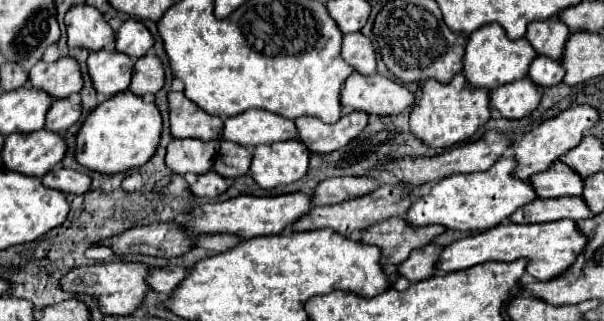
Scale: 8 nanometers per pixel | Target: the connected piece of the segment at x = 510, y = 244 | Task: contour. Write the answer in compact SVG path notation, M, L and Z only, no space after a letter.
M559 219L551 223L539 223L539 225L497 225L493 229L487 229L483 233L459 239L445 247L441 253L441 259L437 263L437 269L443 273L459 271L473 267L477 263L487 261L515 261L519 257L529 257L531 263L527 265L527 273L533 275L537 281L551 281L557 279L561 273L565 273L575 259L583 253L583 247L587 247L587 235L579 231L577 223L571 219Z

